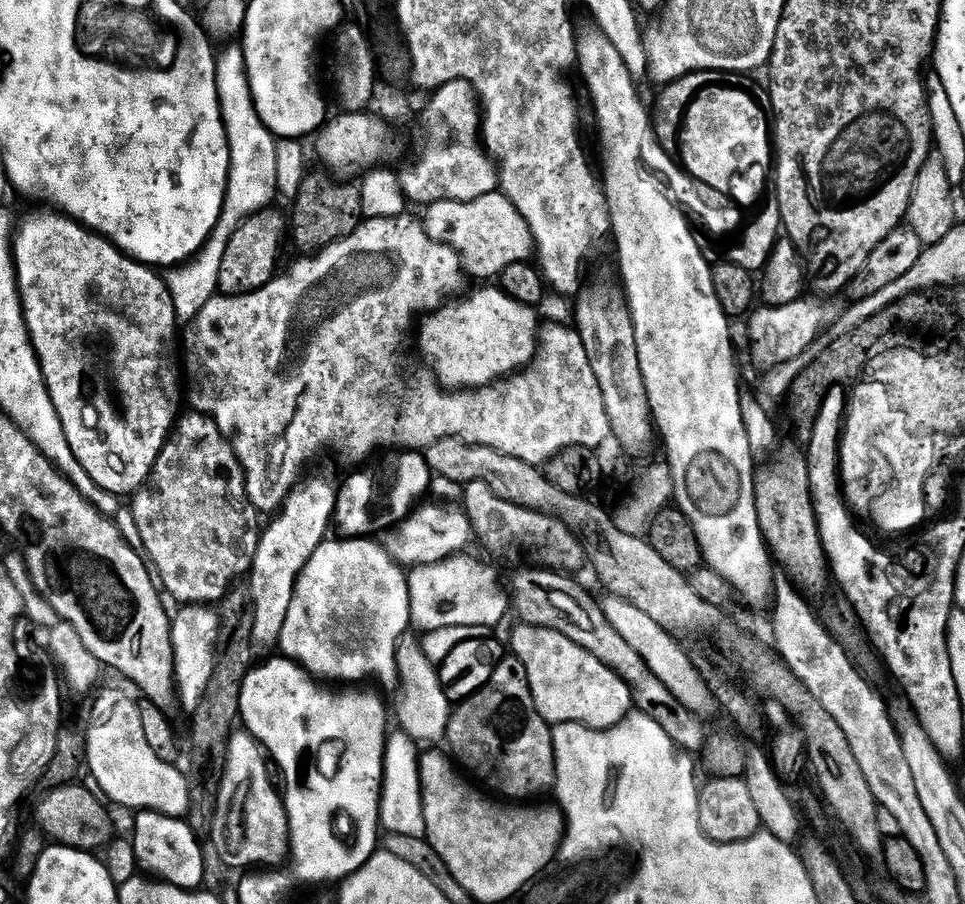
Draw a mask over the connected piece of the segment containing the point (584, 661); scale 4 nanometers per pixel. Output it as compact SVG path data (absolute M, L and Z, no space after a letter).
M517 623L512 632L511 655L518 661L524 679L528 681L530 703L539 719L552 726L563 724L583 724L592 729L608 729L617 723L624 712L620 700L616 697L616 686L609 675L594 661L587 650L577 647L566 637L549 631L547 628L532 627L526 623Z

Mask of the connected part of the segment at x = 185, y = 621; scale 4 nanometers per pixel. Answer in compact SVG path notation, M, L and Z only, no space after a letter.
M183 605L179 610L176 616L174 614L171 617L169 636L173 654L175 691L179 705L182 704L188 712L187 715L193 716L215 672L220 620L219 613L207 605Z

